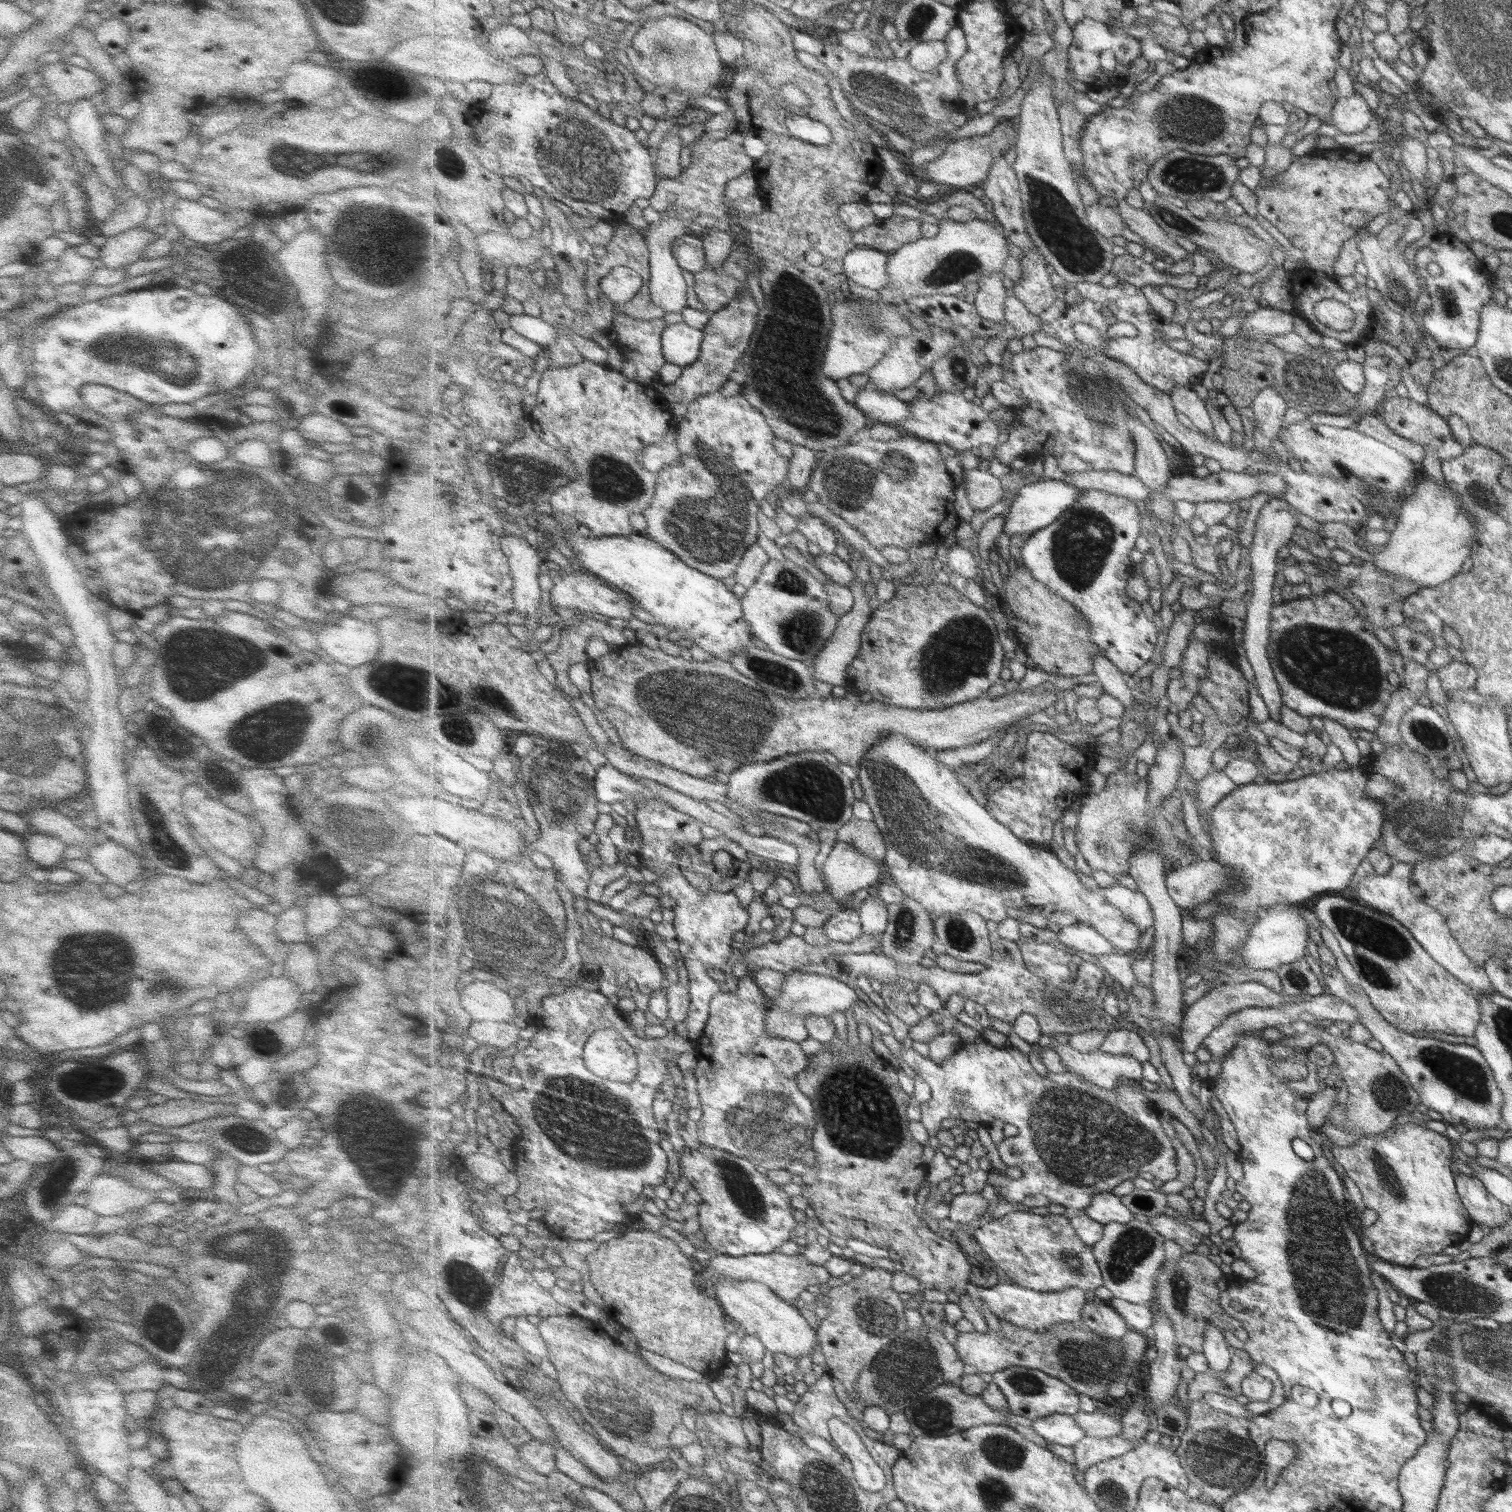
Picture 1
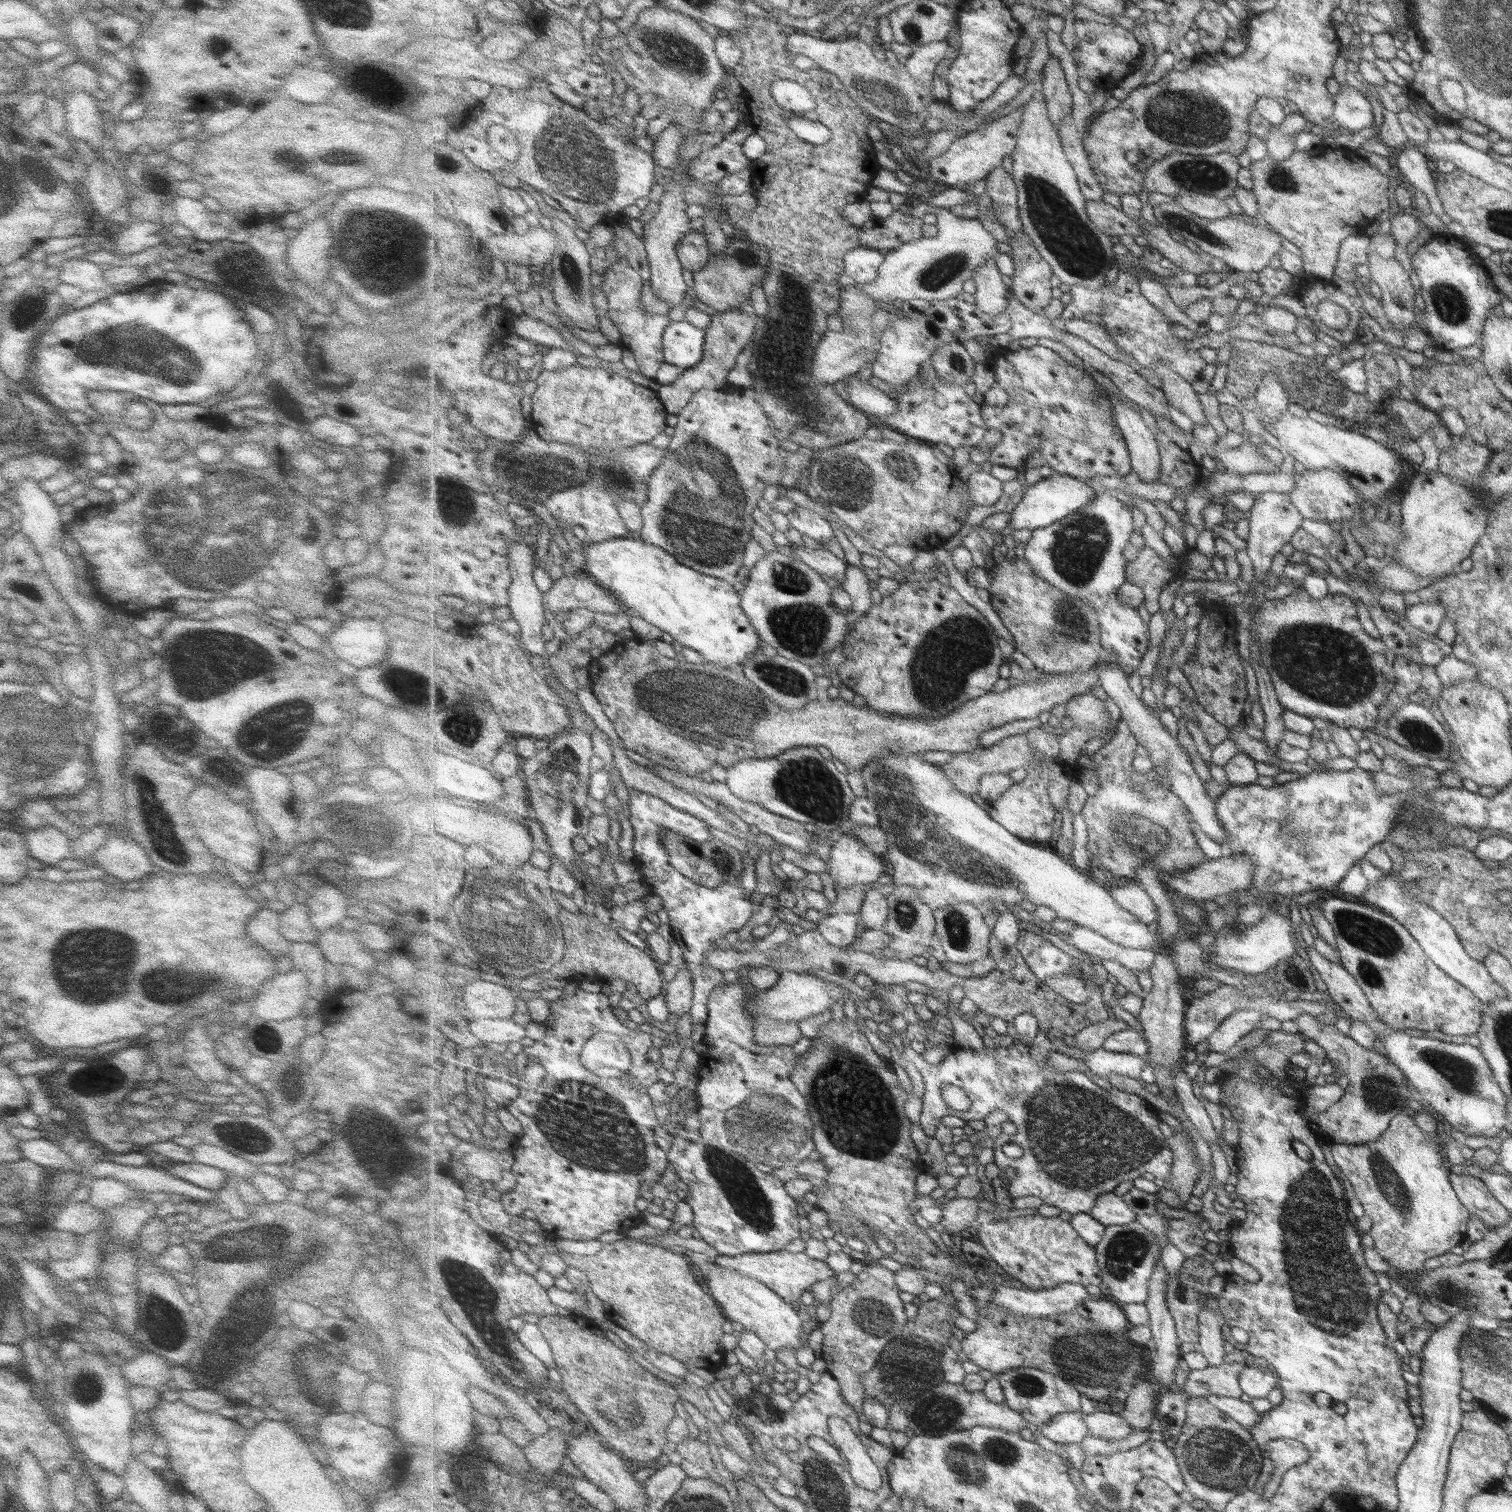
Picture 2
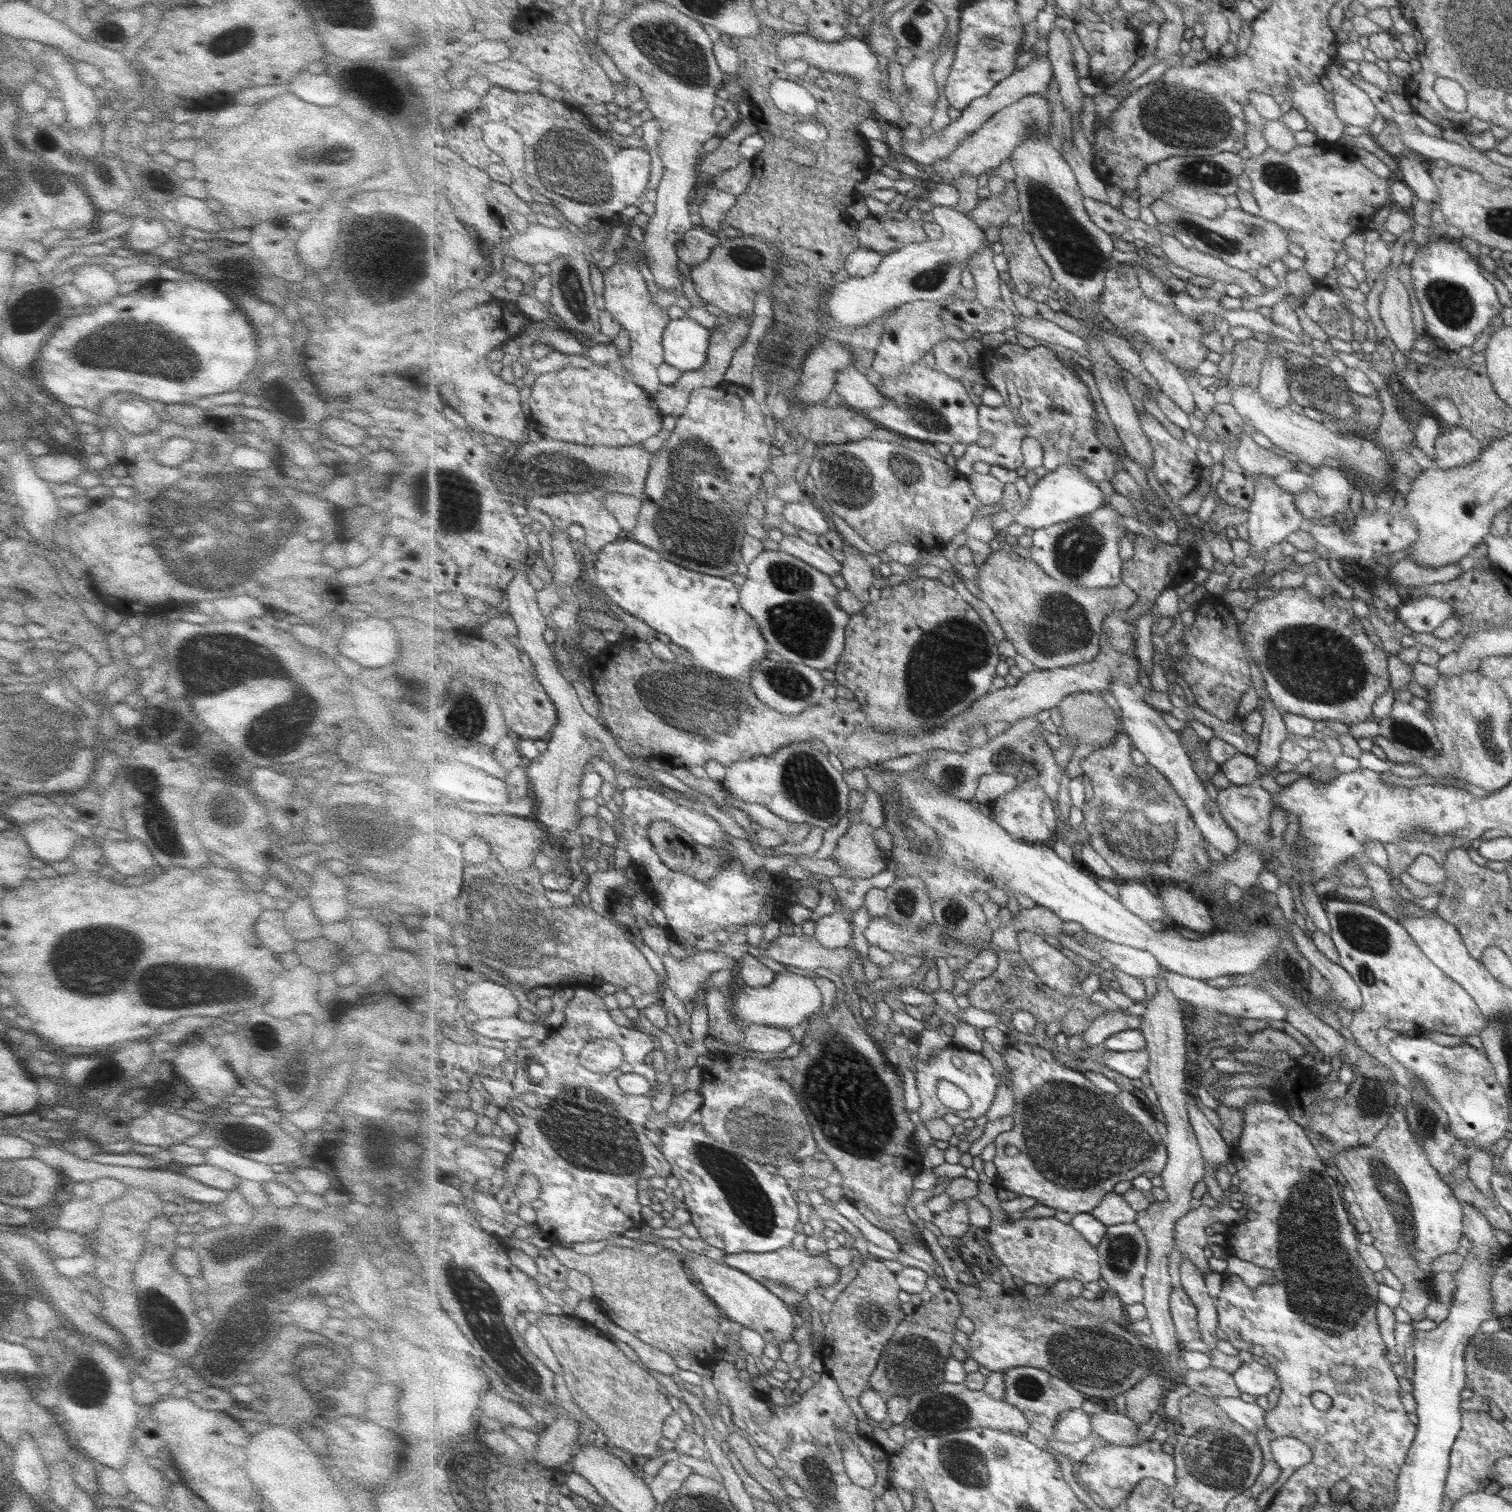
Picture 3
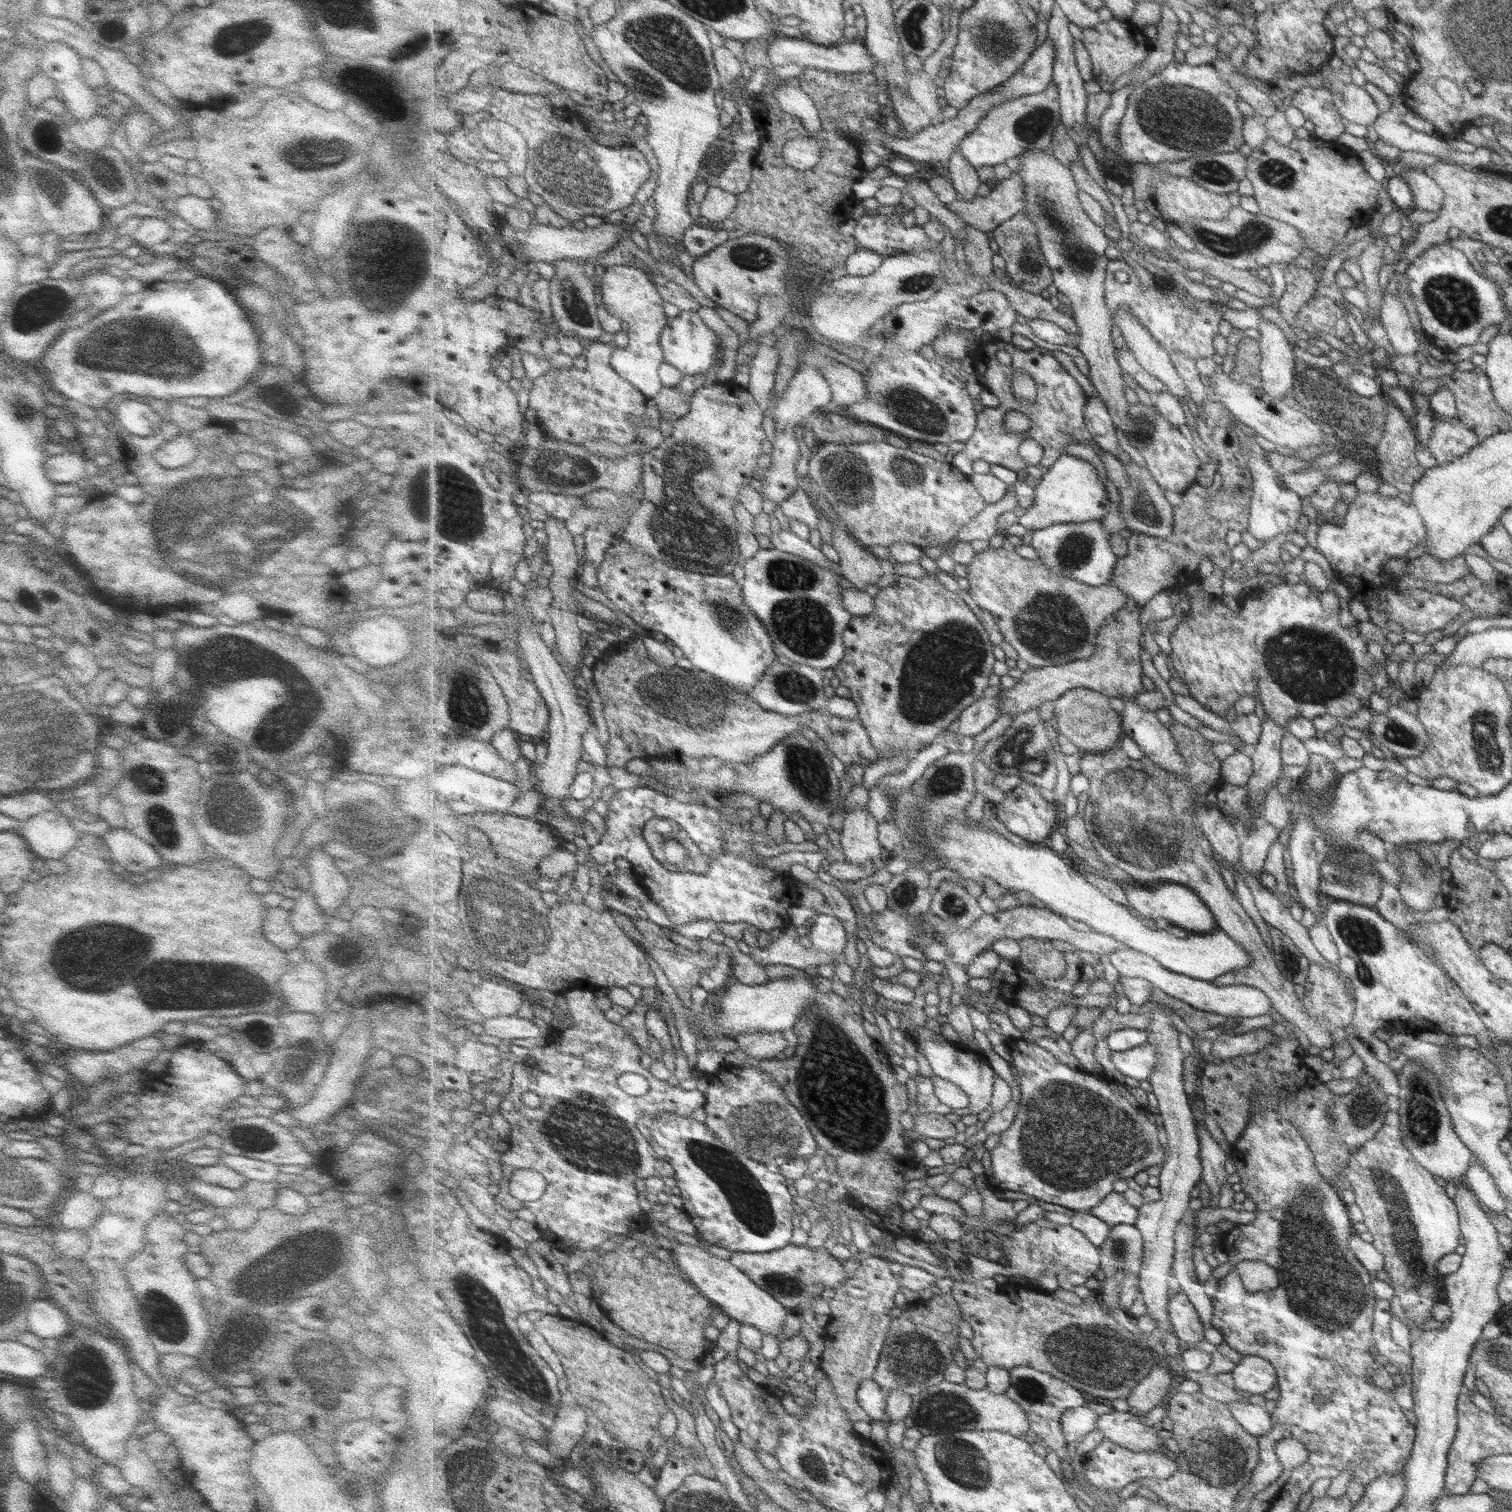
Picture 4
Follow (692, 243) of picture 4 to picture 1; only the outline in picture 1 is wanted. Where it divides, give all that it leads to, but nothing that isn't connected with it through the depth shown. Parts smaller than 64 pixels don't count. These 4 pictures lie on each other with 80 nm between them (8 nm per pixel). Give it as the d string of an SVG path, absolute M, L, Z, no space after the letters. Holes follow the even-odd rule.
M685 234L673 242L673 251L676 252L680 266L692 274L707 268L702 235Z

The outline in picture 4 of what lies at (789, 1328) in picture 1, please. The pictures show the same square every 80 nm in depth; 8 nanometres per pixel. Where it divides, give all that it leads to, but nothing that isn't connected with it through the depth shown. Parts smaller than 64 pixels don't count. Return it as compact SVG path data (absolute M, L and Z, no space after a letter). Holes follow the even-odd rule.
M678 1244L679 1247L675 1248L673 1252L677 1266L681 1267L681 1272L685 1272L687 1278L701 1290L701 1294L709 1298L729 1319L732 1318L742 1325L754 1326L764 1335L771 1334L774 1337L779 1336L785 1330L789 1309L773 1294L769 1294L767 1290L758 1286L730 1259L719 1259L695 1245Z

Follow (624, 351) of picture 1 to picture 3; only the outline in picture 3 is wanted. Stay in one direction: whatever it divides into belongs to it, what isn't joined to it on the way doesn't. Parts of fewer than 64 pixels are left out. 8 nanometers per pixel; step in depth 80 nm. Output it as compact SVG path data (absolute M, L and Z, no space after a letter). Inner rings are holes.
M614 263L603 272L604 292L601 296L606 302L606 310L627 331L631 350L620 357L621 363L633 380L653 396L663 388L658 370L665 363L663 335L671 322L669 314L652 301L644 274L625 263Z

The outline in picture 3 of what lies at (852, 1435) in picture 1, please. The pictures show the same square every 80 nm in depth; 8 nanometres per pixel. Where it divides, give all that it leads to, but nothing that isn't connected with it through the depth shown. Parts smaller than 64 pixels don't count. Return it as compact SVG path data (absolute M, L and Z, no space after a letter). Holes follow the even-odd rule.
M841 1432L838 1440L842 1444L844 1465L849 1478L857 1486L873 1488L878 1481L878 1474L873 1464L861 1454L861 1449L855 1444L853 1438L849 1436L849 1432Z

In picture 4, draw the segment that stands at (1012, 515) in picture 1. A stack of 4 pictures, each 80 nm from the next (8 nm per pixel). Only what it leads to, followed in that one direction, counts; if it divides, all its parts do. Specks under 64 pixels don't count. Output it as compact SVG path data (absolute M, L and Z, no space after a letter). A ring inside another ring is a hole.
M1063 455L1051 467L1039 483L1035 486L1035 502L1031 508L1026 509L1018 522L1027 530L1043 530L1055 524L1080 523L1101 519L1114 505L1109 500L1109 494L1095 466L1085 460L1071 455Z

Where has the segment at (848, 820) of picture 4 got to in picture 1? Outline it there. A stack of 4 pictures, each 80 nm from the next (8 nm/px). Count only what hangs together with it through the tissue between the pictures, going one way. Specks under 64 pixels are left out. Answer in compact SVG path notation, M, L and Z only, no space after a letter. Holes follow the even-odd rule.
M837 840L822 865L826 886L837 902L848 900L853 892L870 888L886 879L884 865L867 858L848 842Z

